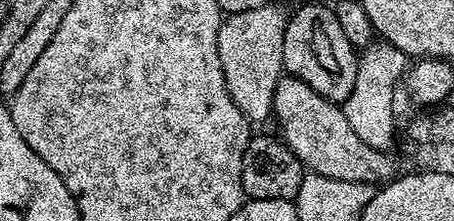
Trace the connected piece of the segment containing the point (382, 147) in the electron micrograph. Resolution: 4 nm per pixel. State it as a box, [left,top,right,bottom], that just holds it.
[341,38,409,153]

